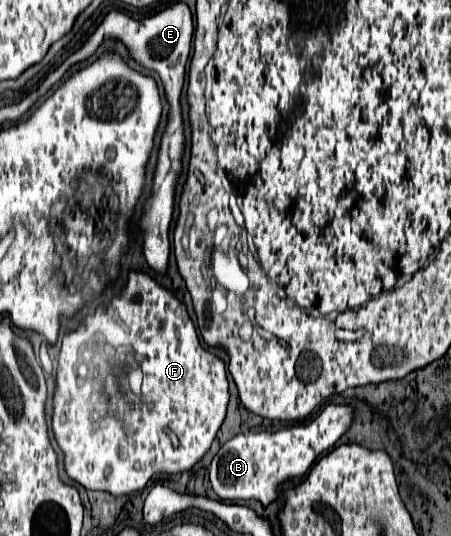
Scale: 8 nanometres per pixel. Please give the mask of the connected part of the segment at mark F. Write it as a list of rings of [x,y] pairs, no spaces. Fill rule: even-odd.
[[[133,269],[133,271],[129,271],[129,273],[127,273],[127,283],[125,283],[125,285],[123,285],[123,287],[121,287],[121,291],[119,291],[119,295],[117,295],[117,297],[115,297],[115,299],[111,299],[111,301],[109,301],[109,305],[99,305],[99,307],[97,307],[97,309],[95,309],[95,313],[93,313],[93,315],[85,315],[85,317],[83,317],[83,319],[81,319],[81,323],[79,323],[79,327],[77,327],[77,329],[73,329],[73,331],[69,331],[69,333],[65,333],[65,335],[63,335],[63,341],[61,341],[61,353],[59,353],[59,365],[57,365],[57,373],[55,373],[55,391],[53,391],[53,417],[51,417],[51,429],[53,429],[53,435],[55,435],[55,441],[57,441],[57,447],[59,447],[59,449],[61,449],[61,451],[63,451],[63,463],[65,463],[65,473],[67,473],[67,477],[69,477],[69,479],[73,479],[73,481],[77,481],[77,483],[81,483],[81,485],[83,485],[83,487],[85,487],[85,489],[87,489],[87,491],[107,491],[107,493],[111,493],[111,495],[115,495],[115,497],[121,497],[121,495],[129,495],[129,493],[135,493],[135,491],[142,491],[142,490],[143,490],[143,489],[145,489],[145,488],[146,488],[146,485],[147,485],[147,483],[149,483],[149,479],[153,479],[153,477],[155,477],[155,475],[157,475],[157,473],[167,473],[167,475],[177,475],[177,473],[183,473],[183,471],[189,471],[189,469],[193,469],[193,465],[195,465],[195,463],[199,463],[199,461],[201,461],[201,459],[203,459],[203,455],[205,455],[205,453],[207,453],[207,451],[209,451],[209,447],[211,447],[211,443],[213,443],[213,439],[215,439],[215,435],[217,435],[217,431],[219,431],[219,429],[221,429],[221,425],[223,425],[223,421],[225,421],[225,415],[227,415],[227,405],[229,405],[229,381],[227,381],[227,367],[225,367],[225,361],[223,361],[223,359],[219,359],[219,357],[217,357],[217,355],[215,355],[215,353],[211,353],[211,351],[207,351],[207,349],[205,349],[205,347],[201,347],[201,341],[199,341],[199,335],[198,335],[198,331],[197,331],[197,328],[196,328],[196,327],[195,327],[195,325],[194,325],[194,323],[193,323],[193,321],[191,321],[191,317],[189,317],[189,311],[187,311],[187,307],[185,307],[185,303],[181,303],[181,301],[179,301],[179,299],[177,299],[177,297],[175,297],[175,295],[173,295],[173,291],[171,291],[171,289],[167,289],[167,287],[163,287],[163,285],[161,285],[161,283],[157,283],[157,281],[155,281],[155,279],[153,279],[153,277],[151,277],[151,275],[149,275],[149,273],[143,273],[143,271],[135,271],[135,269]],[[119,353],[129,353],[129,355],[133,355],[133,357],[135,357],[135,359],[137,359],[137,363],[139,363],[139,367],[141,367],[141,371],[143,371],[143,403],[141,403],[141,405],[139,405],[139,407],[137,407],[137,411],[133,411],[133,409],[131,409],[131,407],[127,407],[127,405],[125,405],[125,401],[123,401],[123,397],[121,397],[121,395],[119,395],[119,391],[117,391],[117,385],[115,385],[115,379],[113,379],[113,377],[111,377],[111,375],[109,375],[109,371],[107,371],[107,369],[109,369],[109,367],[107,367],[107,363],[105,363],[105,357],[107,357],[107,355],[109,355],[109,357],[111,357],[111,355],[119,355]],[[113,409],[115,409],[115,415],[107,415],[107,423],[103,423],[103,417],[105,417],[105,415],[103,415],[103,411],[113,411]]]

